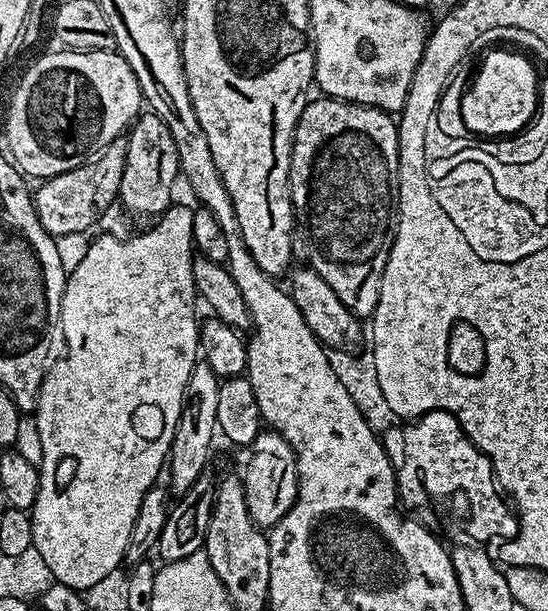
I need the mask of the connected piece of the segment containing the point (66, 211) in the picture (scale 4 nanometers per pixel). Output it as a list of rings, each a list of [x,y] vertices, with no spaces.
[[[128,138],[111,141],[100,155],[81,163],[67,173],[59,173],[44,180],[33,191],[33,204],[43,229],[54,237],[77,235],[85,231],[112,203],[118,202],[123,181],[123,165],[127,161]]]

